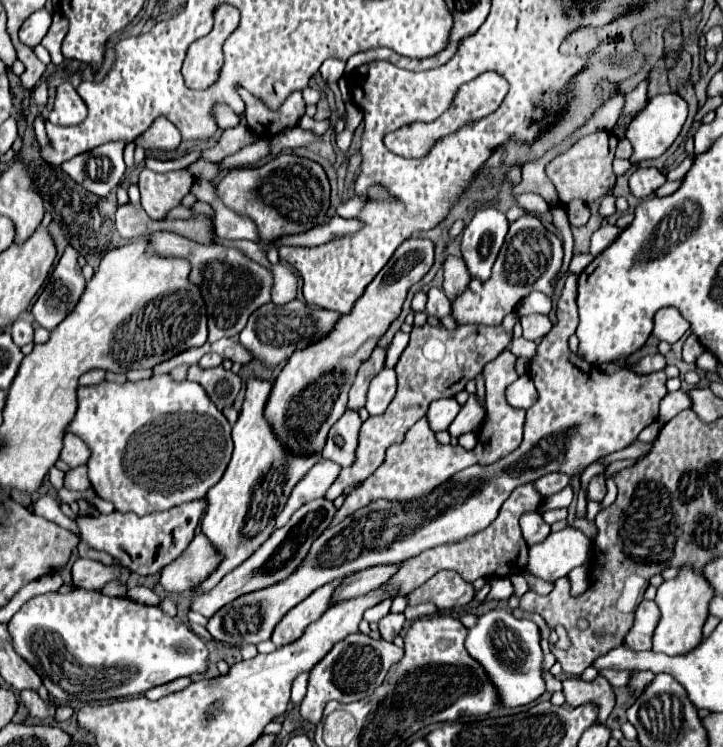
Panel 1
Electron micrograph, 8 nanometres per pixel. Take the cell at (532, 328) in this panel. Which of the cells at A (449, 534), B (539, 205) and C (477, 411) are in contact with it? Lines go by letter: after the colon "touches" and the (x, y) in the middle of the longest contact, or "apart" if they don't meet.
A: touches (548, 332)
B: apart
C: apart

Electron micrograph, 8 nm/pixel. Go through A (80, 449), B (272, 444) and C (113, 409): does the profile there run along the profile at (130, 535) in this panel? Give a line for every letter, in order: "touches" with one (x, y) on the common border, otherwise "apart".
A: apart
B: touches (204, 510)
C: touches (158, 511)

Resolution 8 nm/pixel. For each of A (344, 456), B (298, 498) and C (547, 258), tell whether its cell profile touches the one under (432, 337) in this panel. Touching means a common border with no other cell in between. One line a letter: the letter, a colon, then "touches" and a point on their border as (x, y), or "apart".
A: touches (355, 449)
B: touches (333, 481)
C: touches (479, 324)

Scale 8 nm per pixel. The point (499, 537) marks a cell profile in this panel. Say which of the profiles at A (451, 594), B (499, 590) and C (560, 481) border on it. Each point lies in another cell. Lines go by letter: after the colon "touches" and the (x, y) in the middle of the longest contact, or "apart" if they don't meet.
A: touches (436, 573)
B: touches (499, 576)
C: touches (538, 490)

